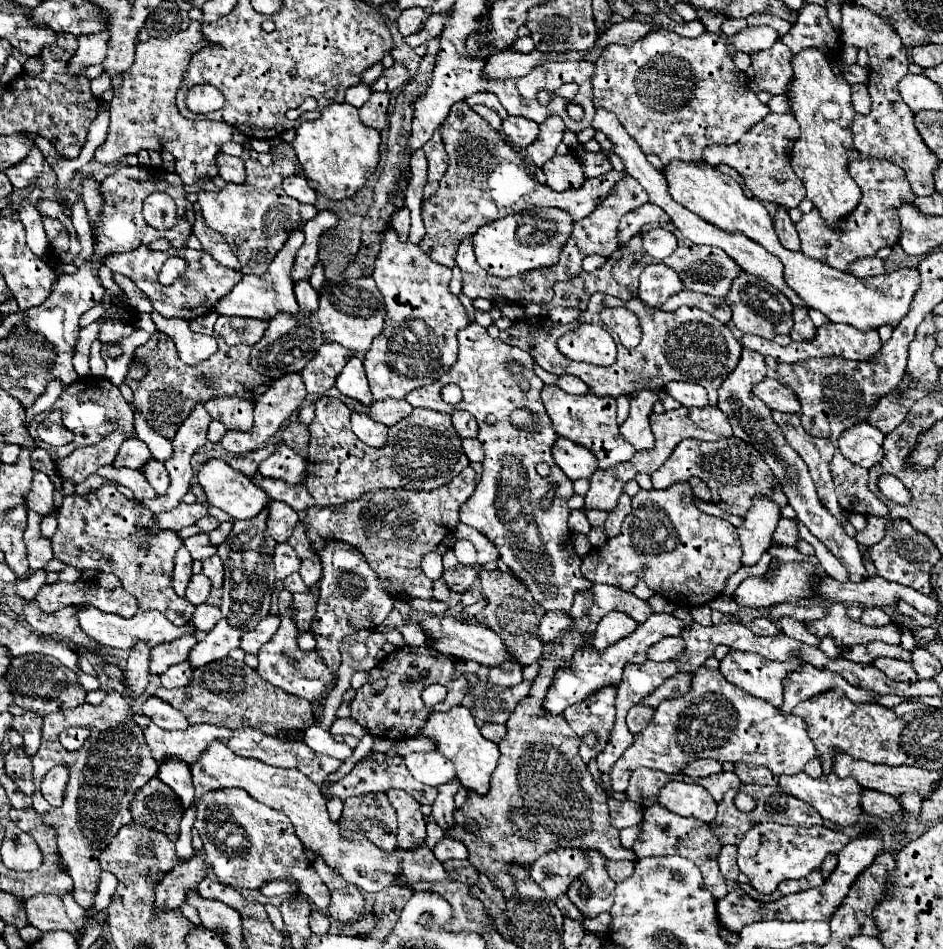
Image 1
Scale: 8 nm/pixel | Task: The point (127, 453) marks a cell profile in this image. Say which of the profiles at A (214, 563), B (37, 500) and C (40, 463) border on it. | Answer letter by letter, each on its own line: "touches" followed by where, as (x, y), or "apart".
A: apart
B: apart
C: apart

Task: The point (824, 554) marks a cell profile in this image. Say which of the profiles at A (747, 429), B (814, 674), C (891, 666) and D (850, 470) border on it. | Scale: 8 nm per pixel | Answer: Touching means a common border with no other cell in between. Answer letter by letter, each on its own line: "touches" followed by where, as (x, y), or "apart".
A: touches (825, 547)
B: apart
C: apart
D: apart

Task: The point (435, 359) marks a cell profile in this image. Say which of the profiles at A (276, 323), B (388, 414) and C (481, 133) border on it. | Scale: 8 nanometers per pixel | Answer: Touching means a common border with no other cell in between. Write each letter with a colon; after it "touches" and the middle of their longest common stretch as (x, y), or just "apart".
A: touches (385, 313)
B: touches (389, 397)
C: touches (432, 259)

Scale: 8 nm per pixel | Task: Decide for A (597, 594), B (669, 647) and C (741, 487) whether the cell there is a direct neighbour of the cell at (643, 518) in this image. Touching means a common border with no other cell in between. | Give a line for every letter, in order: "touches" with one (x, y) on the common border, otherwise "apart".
A: touches (612, 585)
B: apart
C: touches (670, 485)

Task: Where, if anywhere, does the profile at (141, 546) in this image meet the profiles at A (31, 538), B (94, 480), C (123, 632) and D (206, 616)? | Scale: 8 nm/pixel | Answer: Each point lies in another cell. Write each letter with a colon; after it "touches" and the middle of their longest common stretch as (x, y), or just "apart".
A: touches (51, 549)
B: touches (91, 492)
C: touches (164, 616)
D: touches (192, 613)

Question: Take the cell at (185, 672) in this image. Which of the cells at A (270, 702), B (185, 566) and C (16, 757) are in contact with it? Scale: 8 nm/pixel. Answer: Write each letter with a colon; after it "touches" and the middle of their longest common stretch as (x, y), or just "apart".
A: touches (183, 687)
B: apart
C: apart

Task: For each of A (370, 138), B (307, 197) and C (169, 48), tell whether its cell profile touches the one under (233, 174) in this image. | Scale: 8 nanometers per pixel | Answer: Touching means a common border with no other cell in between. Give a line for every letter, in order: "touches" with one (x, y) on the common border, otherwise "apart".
A: apart
B: apart
C: touches (216, 163)

